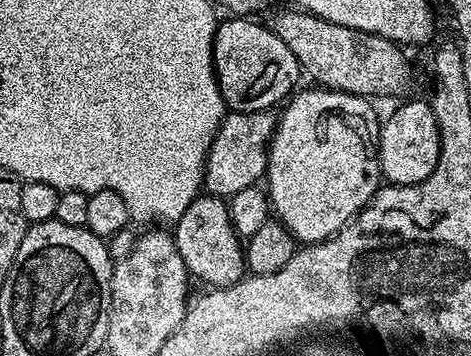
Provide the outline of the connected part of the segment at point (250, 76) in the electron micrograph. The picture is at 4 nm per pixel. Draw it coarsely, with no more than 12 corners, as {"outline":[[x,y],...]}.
{"outline":[[226,19],[214,73],[227,109],[281,105],[296,54],[265,23]]}

